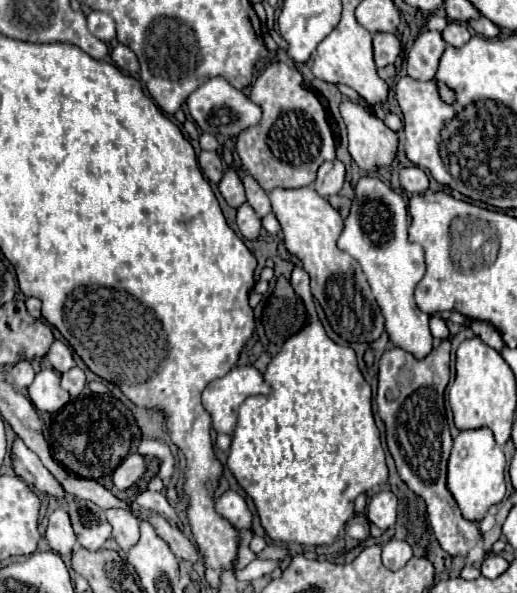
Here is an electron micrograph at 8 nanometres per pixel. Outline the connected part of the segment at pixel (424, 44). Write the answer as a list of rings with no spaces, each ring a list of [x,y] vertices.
[[[439,30],[419,36],[407,52],[407,72],[415,80],[433,80],[439,58],[445,52],[445,40]]]

